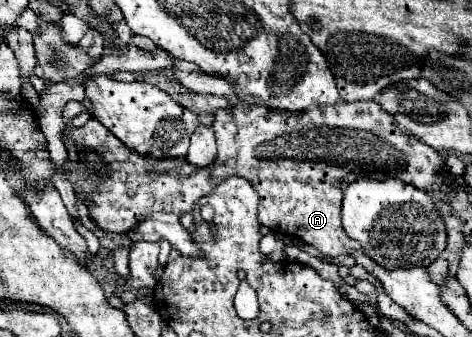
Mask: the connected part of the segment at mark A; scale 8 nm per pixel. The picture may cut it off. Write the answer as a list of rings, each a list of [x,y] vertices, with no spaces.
[[[355,101],[355,103],[335,103],[335,105],[317,105],[305,111],[273,111],[267,107],[253,107],[249,103],[235,103],[233,107],[225,107],[215,113],[213,127],[217,129],[217,159],[207,167],[197,167],[187,159],[153,159],[139,155],[137,151],[129,151],[115,135],[109,135],[101,123],[91,119],[87,125],[73,129],[73,139],[77,151],[81,147],[93,147],[93,151],[103,151],[105,163],[109,163],[109,179],[101,183],[89,183],[85,175],[75,175],[71,163],[65,165],[65,175],[75,187],[75,193],[83,195],[83,201],[89,205],[89,217],[97,223],[97,227],[113,233],[127,233],[135,227],[137,219],[147,219],[155,211],[167,211],[181,215],[191,211],[193,205],[217,189],[227,177],[245,177],[257,187],[261,195],[261,211],[259,221],[279,235],[297,237],[309,245],[313,245],[323,255],[343,255],[351,249],[361,249],[361,245],[349,239],[341,227],[341,181],[349,171],[355,173],[385,173],[387,177],[401,179],[409,185],[415,185],[423,191],[447,191],[445,179],[437,177],[437,171],[445,165],[445,157],[441,157],[433,147],[425,143],[417,143],[415,139],[407,139],[393,127],[393,117],[387,115],[375,101]]]

